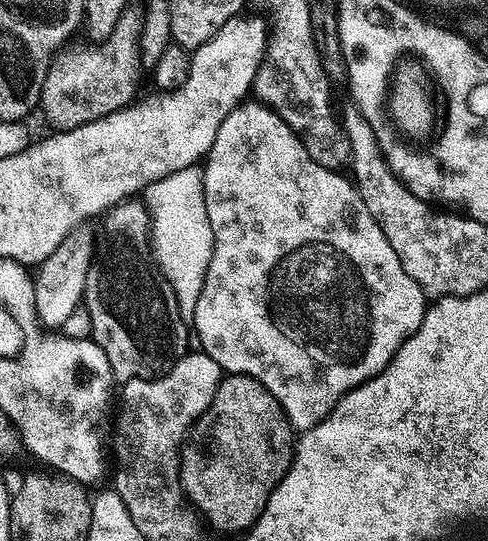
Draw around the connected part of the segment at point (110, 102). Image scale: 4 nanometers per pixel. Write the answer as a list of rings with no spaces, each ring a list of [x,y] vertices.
[[[114,34],[104,43],[90,48],[90,52],[82,56],[70,50],[62,51],[49,68],[39,108],[45,111],[54,129],[78,128],[134,103],[137,79],[141,76],[138,49],[129,48],[128,38],[121,34]]]

